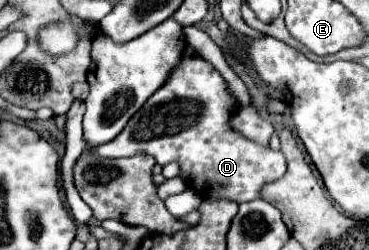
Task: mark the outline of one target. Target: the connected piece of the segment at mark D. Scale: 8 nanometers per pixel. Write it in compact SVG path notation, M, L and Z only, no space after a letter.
M186 56L180 62L180 66L172 72L168 82L146 100L146 104L128 120L124 130L114 140L94 148L86 148L82 156L94 154L100 158L120 158L120 156L134 156L134 154L150 154L162 166L176 160L180 164L180 176L186 180L188 188L196 190L202 198L218 196L218 198L234 200L238 204L256 200L262 186L278 180L286 172L286 160L282 152L274 152L270 148L260 150L260 144L250 142L240 134L234 134L228 128L228 120L234 114L234 110L236 104L232 104L232 96L218 70L204 58Z

